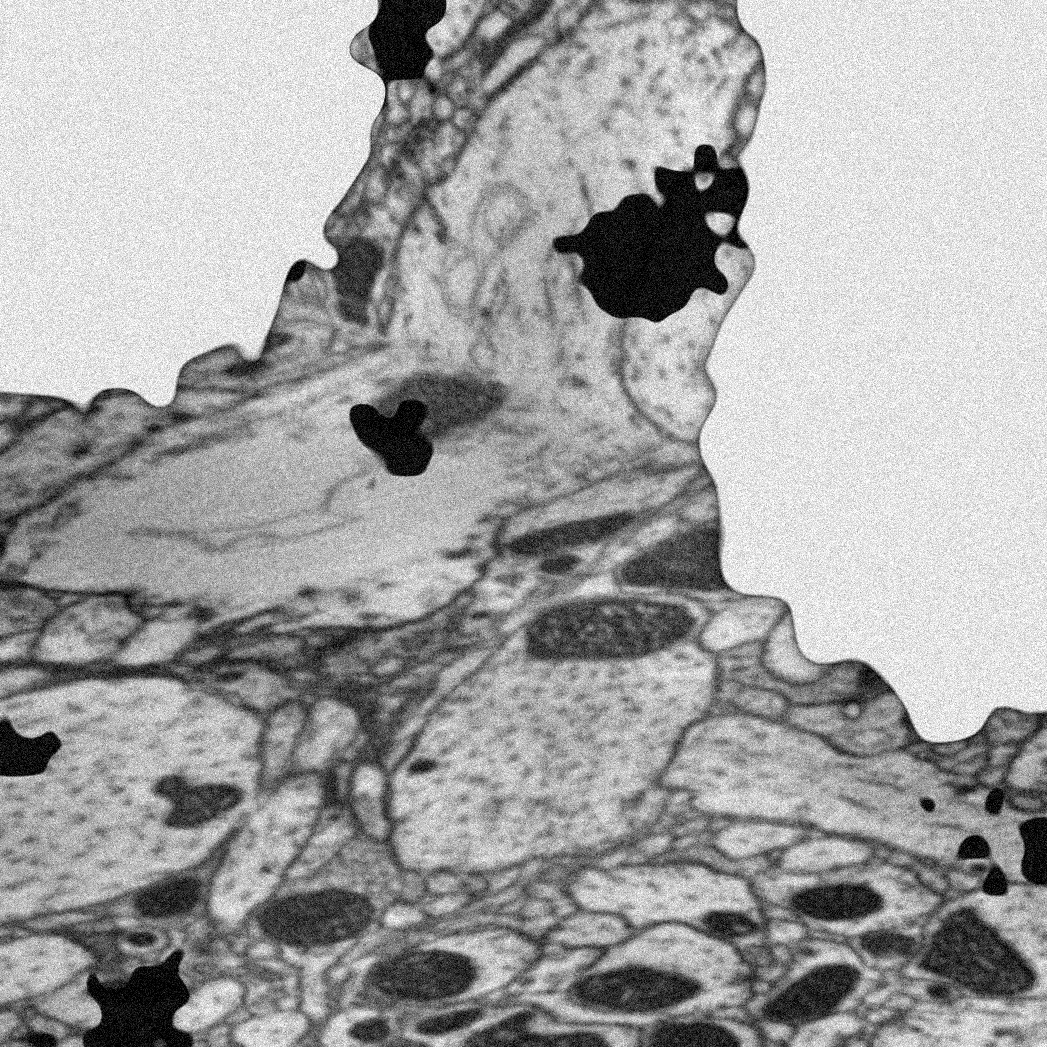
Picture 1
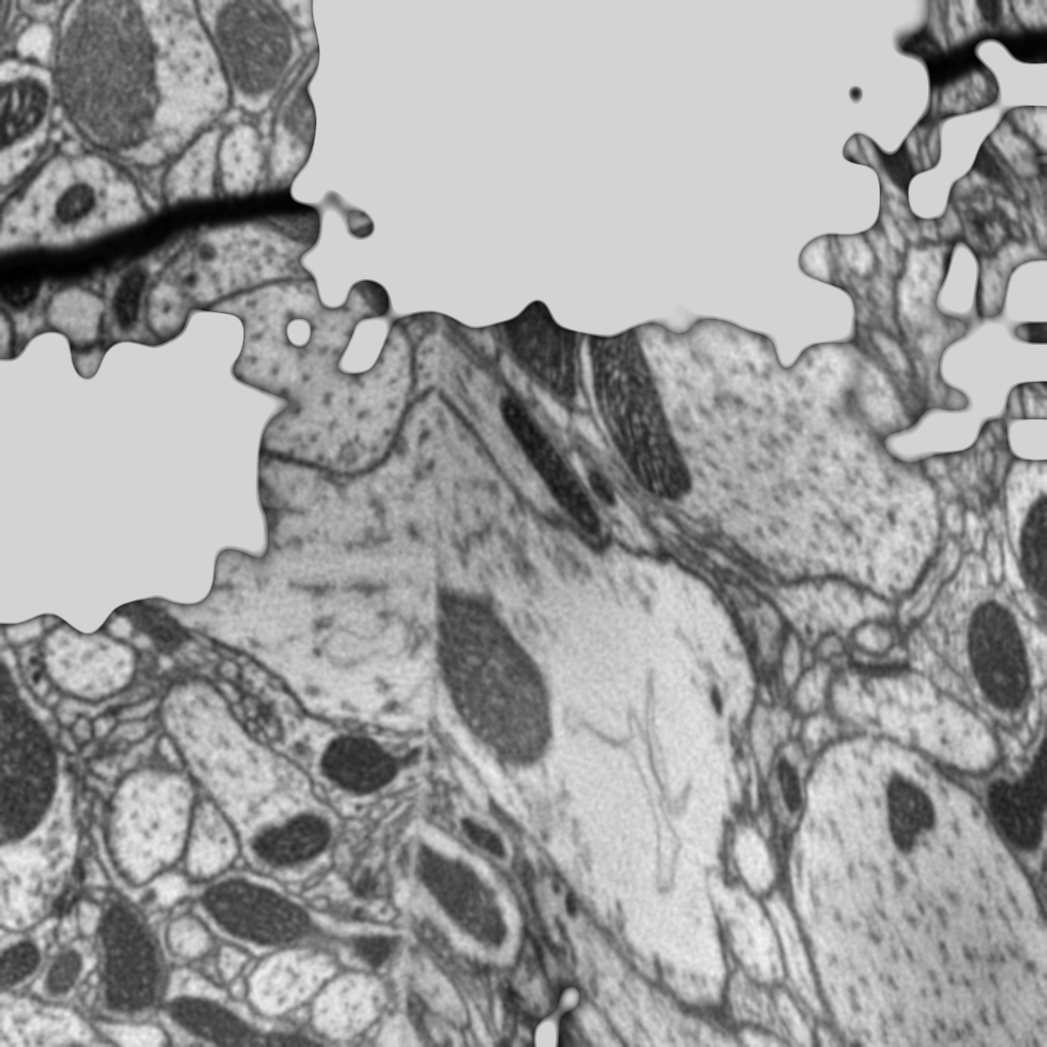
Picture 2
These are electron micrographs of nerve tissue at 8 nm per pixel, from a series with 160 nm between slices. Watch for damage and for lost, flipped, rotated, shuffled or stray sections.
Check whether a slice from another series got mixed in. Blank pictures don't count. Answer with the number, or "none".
none

